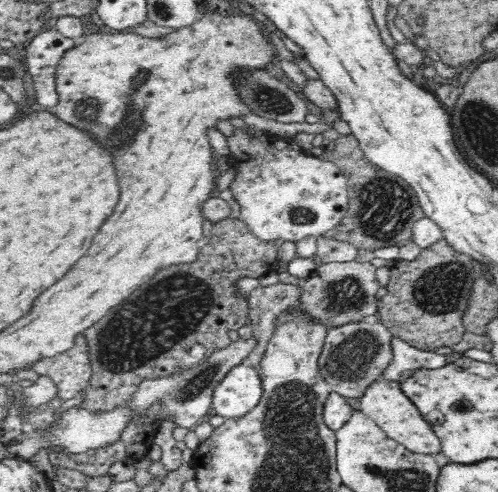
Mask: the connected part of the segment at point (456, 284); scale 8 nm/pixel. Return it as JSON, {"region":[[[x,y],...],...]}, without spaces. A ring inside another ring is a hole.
{"region":[[[442,239],[437,244],[423,250],[413,261],[397,260],[390,270],[390,280],[385,286],[387,296],[379,299],[380,319],[392,331],[393,336],[406,342],[409,346],[426,352],[435,352],[438,348],[458,344],[467,331],[465,314],[469,309],[472,286],[479,277],[479,265],[468,255],[459,253]],[[400,312],[408,312],[408,318],[398,318]]]}

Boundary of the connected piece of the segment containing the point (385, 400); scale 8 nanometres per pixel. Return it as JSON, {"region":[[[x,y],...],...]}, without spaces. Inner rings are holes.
{"region":[[[383,378],[370,385],[364,396],[360,397],[360,411],[373,420],[390,438],[402,443],[412,452],[434,455],[440,452],[440,440],[430,428],[430,422],[424,418],[413,399],[405,393],[402,382]]]}

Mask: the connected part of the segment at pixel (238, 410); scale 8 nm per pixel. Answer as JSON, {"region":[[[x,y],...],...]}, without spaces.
{"region":[[[244,362],[235,366],[213,390],[211,408],[224,419],[241,420],[258,406],[264,392],[258,371]]]}

